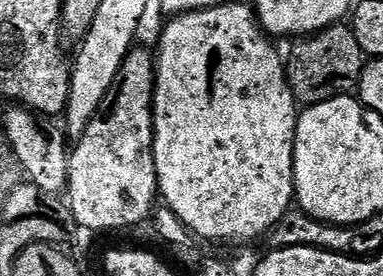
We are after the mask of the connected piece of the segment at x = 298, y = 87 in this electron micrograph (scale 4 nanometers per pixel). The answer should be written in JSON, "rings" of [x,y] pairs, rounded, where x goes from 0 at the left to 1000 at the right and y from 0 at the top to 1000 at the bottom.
{"rings":[[[909,83],[867,87],[815,130],[778,141],[768,159],[775,163],[765,192],[749,203],[749,286],[778,380],[854,370],[935,330],[958,207],[937,152],[927,152],[927,123]]]}

